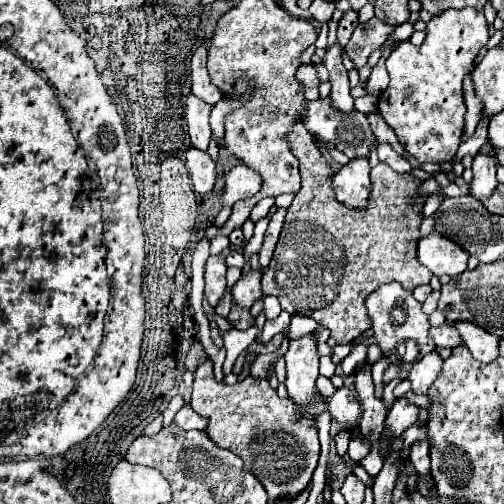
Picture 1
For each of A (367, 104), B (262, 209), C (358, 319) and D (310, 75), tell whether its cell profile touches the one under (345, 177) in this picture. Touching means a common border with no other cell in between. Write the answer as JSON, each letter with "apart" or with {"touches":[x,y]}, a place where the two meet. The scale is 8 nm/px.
{"A":"apart","B":"apart","C":{"touches":[343,203]},"D":"apart"}

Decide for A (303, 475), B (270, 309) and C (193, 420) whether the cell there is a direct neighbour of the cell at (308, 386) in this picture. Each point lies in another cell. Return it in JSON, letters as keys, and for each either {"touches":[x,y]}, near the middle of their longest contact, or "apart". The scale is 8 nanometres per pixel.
{"A":{"touches":[301,406]},"B":"apart","C":"apart"}

